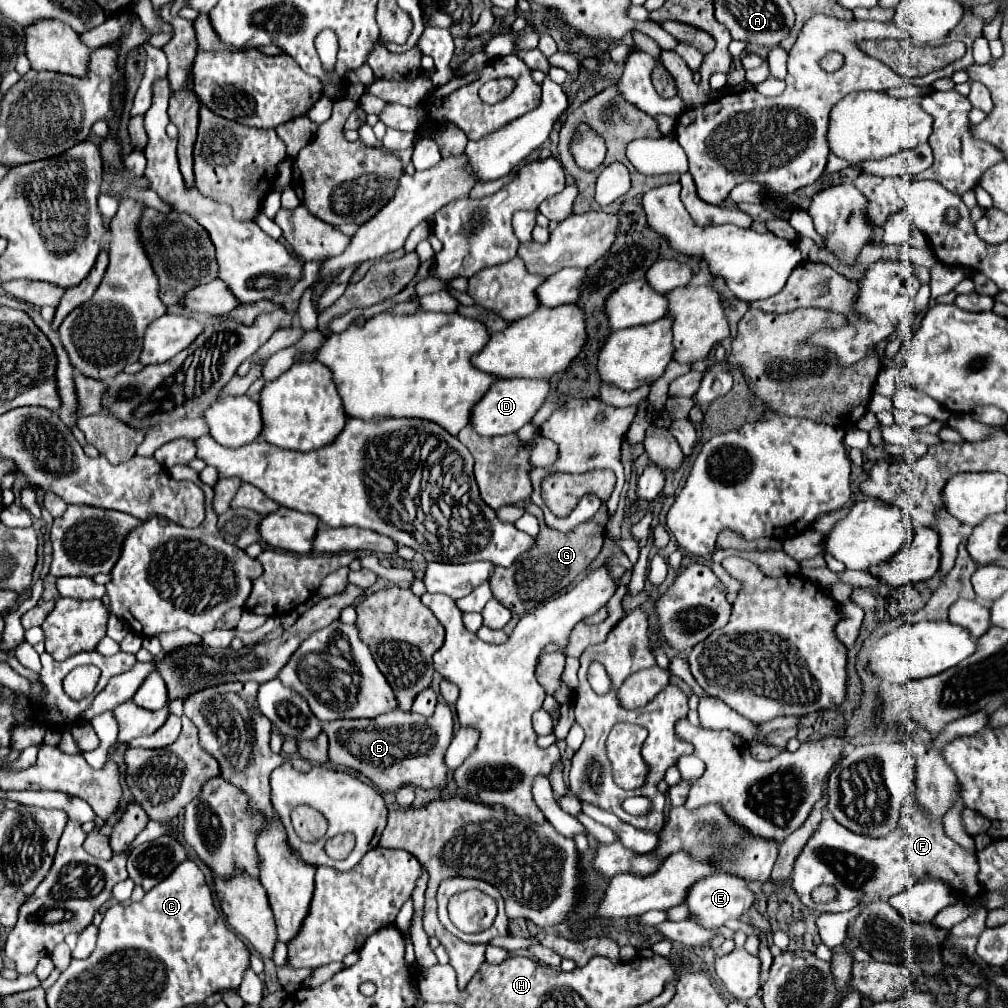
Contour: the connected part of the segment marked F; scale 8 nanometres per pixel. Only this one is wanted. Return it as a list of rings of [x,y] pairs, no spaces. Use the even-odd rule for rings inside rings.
[[[911,794],[907,802],[903,802],[899,826],[895,828],[895,832],[883,838],[867,838],[863,834],[855,834],[835,822],[831,814],[825,814],[819,830],[815,830],[815,834],[809,838],[803,852],[799,854],[793,866],[791,880],[795,892],[805,906],[819,912],[847,912],[861,904],[861,900],[865,906],[877,900],[889,900],[893,894],[911,888],[925,876],[939,878],[941,882],[951,886],[955,894],[975,898],[983,894],[977,874],[977,852],[963,850],[963,846],[951,840],[945,834],[943,824],[927,818],[925,810],[919,808],[915,794]],[[821,884],[833,886],[837,890],[837,898],[823,904],[813,902],[811,892]]]

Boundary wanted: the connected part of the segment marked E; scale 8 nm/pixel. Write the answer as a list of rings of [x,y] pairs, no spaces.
[[[715,874],[711,878],[699,880],[695,886],[691,886],[685,904],[689,906],[693,918],[705,926],[705,928],[717,928],[723,926],[723,922],[735,918],[739,920],[755,902],[755,894],[749,890],[747,880],[739,878],[737,874]]]

